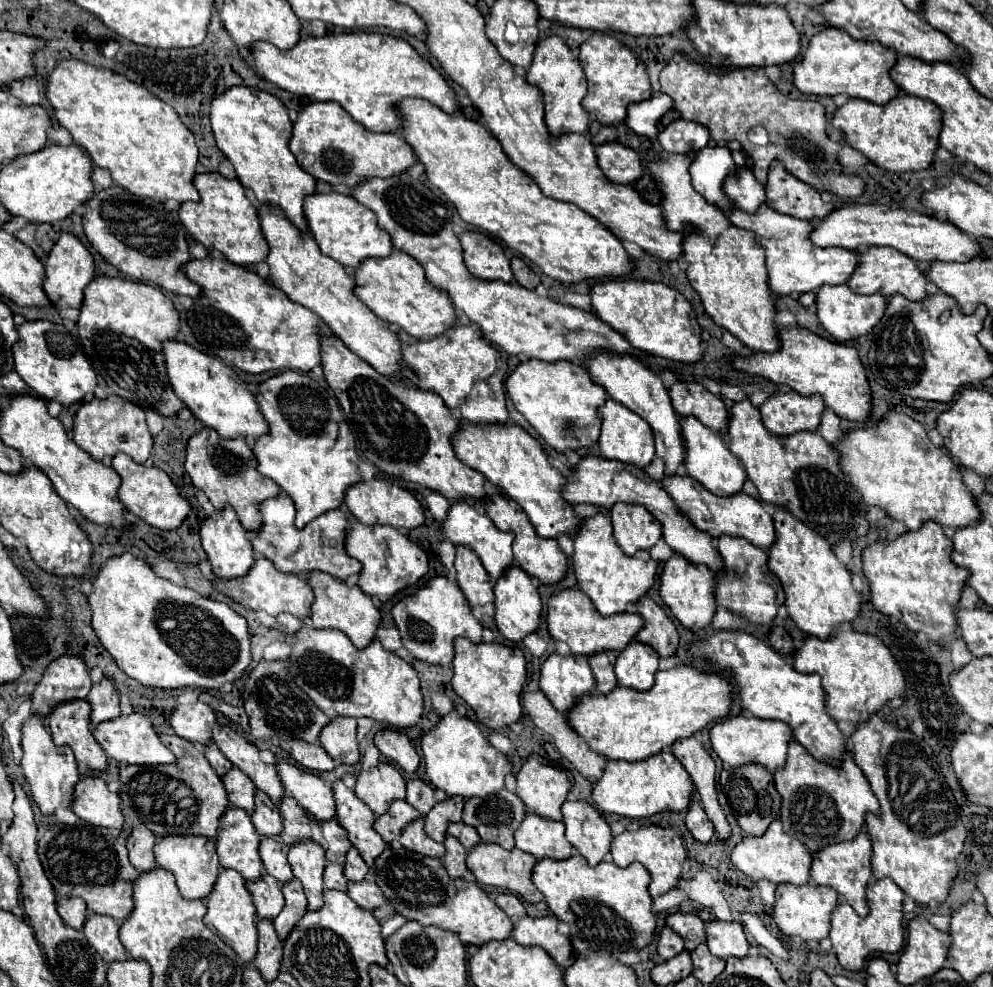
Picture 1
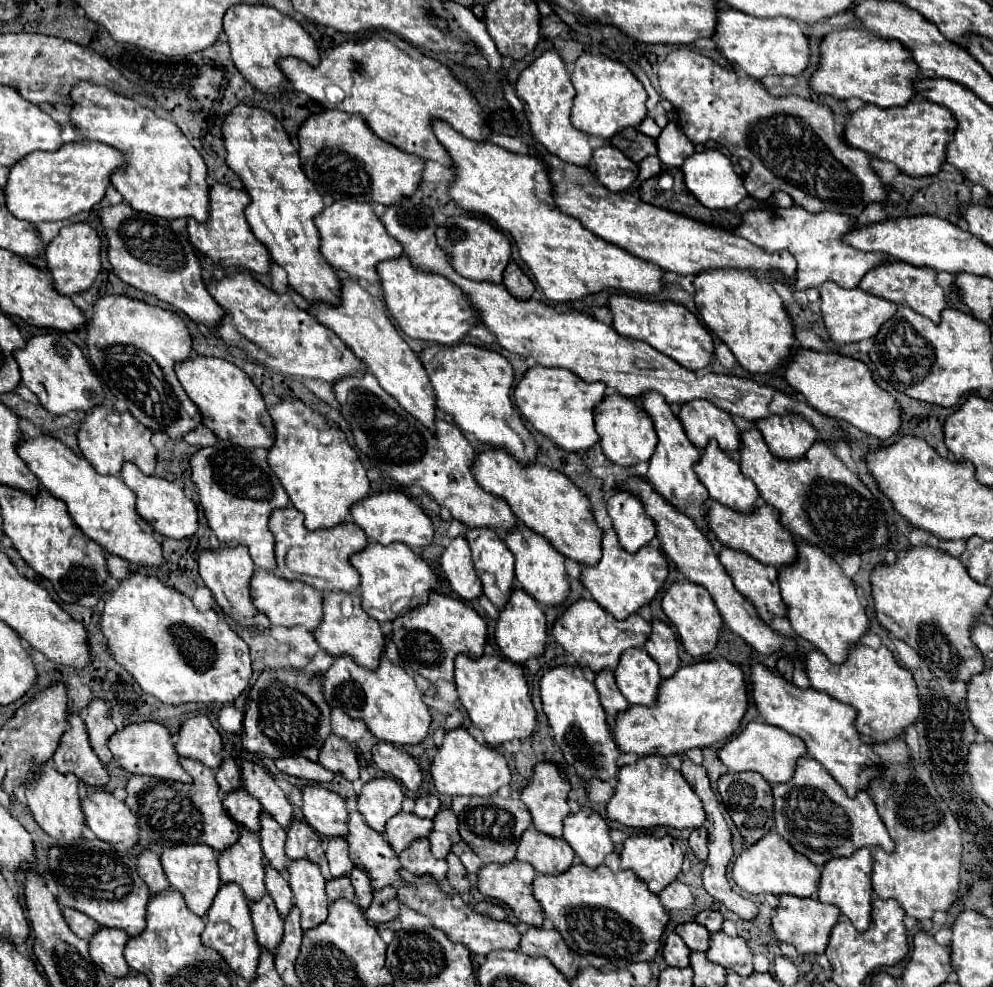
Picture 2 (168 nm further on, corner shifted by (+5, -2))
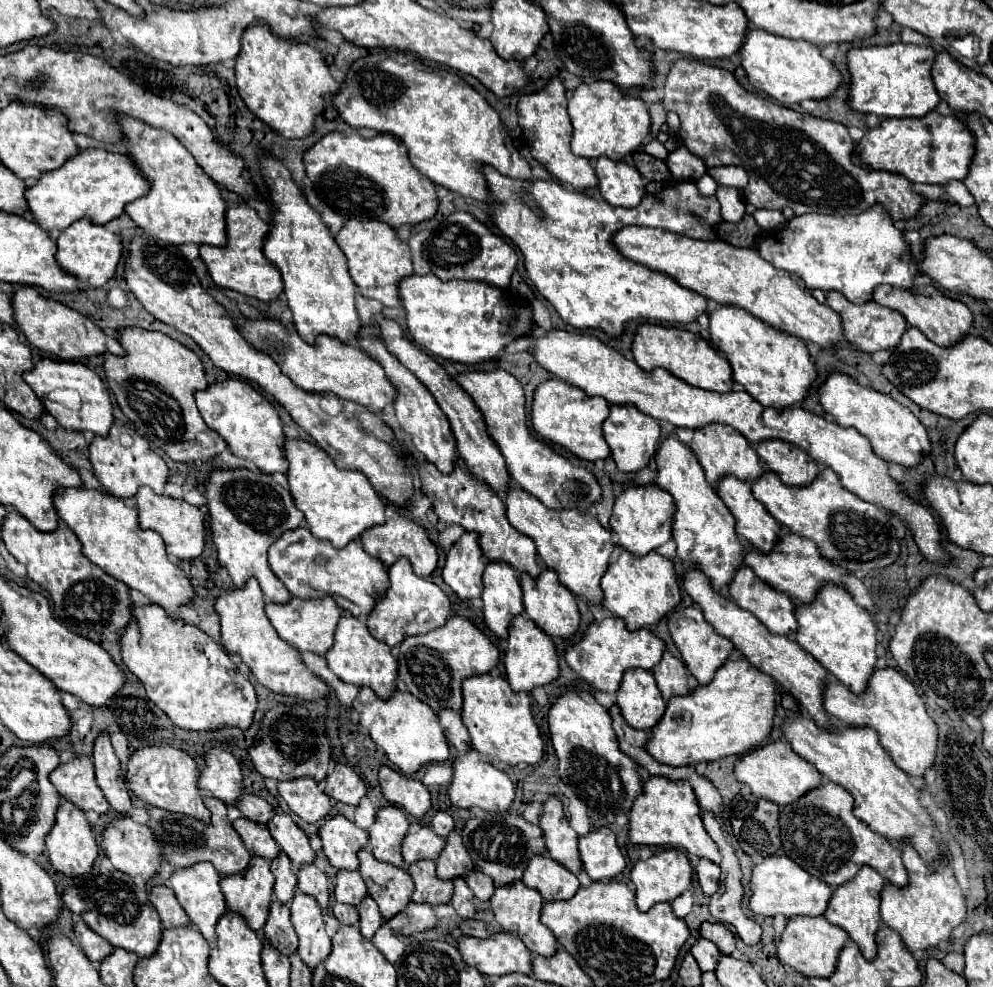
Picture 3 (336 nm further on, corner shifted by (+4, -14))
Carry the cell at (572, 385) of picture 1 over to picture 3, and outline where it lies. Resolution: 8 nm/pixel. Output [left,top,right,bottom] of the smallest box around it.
[532,378,610,462]

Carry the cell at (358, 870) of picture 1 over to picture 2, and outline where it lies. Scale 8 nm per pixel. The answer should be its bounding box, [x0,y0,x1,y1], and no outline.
[351,868,371,910]

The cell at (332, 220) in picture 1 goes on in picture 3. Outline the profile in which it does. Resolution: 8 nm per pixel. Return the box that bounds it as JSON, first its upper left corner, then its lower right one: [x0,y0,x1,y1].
[336,220,414,308]

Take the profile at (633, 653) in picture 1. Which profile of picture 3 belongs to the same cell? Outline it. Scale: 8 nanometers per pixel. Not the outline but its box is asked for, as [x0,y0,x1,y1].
[618,668,666,732]

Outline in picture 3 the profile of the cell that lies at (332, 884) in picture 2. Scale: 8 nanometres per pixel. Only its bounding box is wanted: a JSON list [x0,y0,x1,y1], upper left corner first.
[332,904,358,926]

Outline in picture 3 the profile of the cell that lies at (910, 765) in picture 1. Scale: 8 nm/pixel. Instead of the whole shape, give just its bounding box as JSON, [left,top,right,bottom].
[882,844,966,950]

